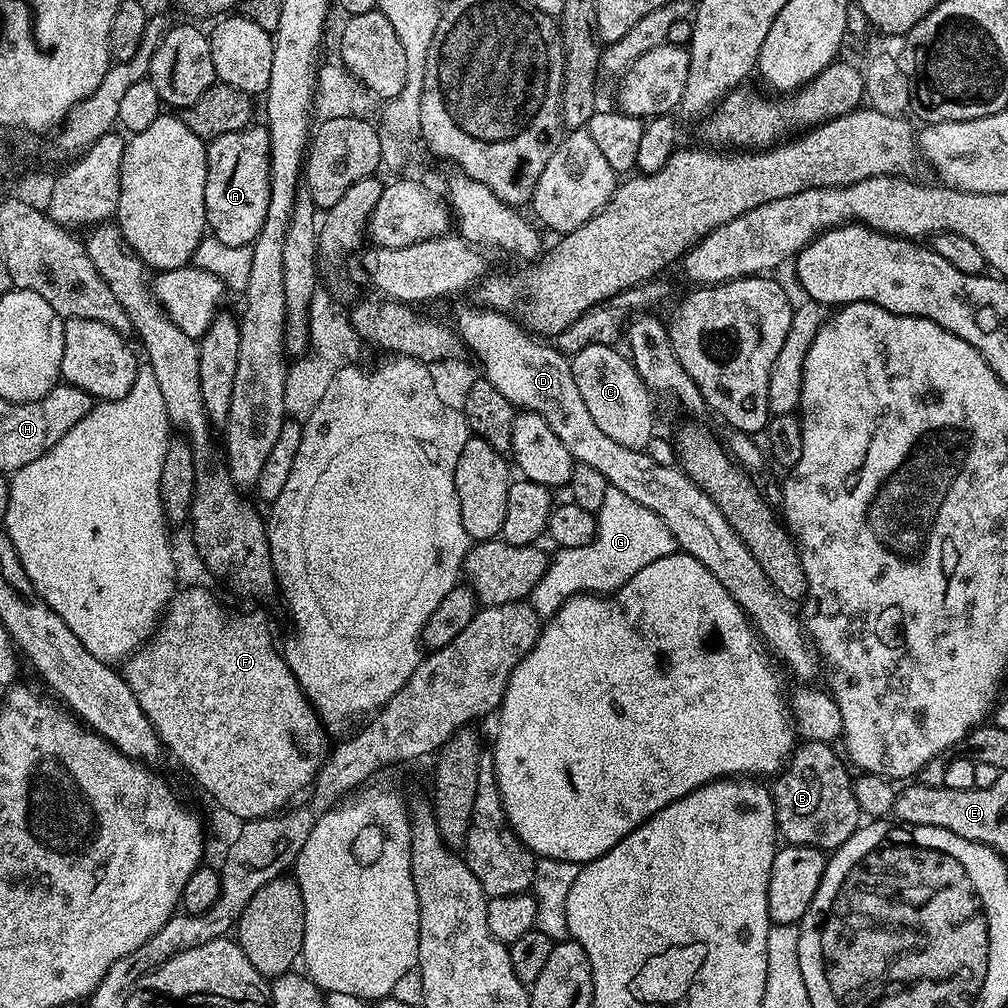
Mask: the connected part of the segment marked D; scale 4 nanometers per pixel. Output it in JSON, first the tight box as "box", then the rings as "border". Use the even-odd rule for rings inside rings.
{"box":[454,306,822,682],"border":[[[480,306],[462,309],[456,316],[454,331],[465,349],[476,355],[484,371],[481,372],[483,379],[488,380],[502,398],[509,400],[513,408],[546,418],[546,426],[558,434],[558,442],[566,446],[575,463],[594,466],[611,487],[622,490],[626,498],[634,498],[634,502],[646,506],[646,510],[654,510],[654,514],[666,522],[666,530],[674,534],[677,549],[702,562],[702,566],[726,586],[734,602],[738,602],[745,616],[752,621],[761,641],[780,654],[800,682],[812,682],[822,672],[820,653],[804,631],[801,617],[788,609],[791,607],[774,590],[770,578],[762,574],[762,566],[758,566],[754,554],[750,554],[722,510],[718,510],[714,501],[679,467],[671,468],[647,456],[647,451],[618,446],[618,442],[602,434],[594,418],[590,418],[586,402],[582,402],[569,357],[551,343],[541,342],[529,334],[511,315]]]}

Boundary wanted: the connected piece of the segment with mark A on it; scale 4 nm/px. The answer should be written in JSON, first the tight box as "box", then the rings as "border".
{"box":[206,127,270,246],"border":[[[256,127],[222,134],[207,145],[206,228],[226,246],[252,245],[266,222],[266,206],[270,206],[270,138],[267,127]]]}

